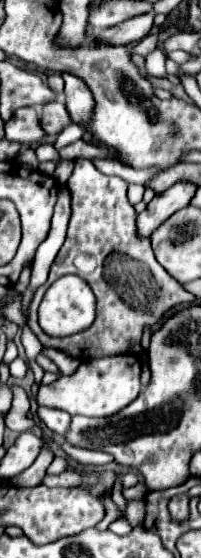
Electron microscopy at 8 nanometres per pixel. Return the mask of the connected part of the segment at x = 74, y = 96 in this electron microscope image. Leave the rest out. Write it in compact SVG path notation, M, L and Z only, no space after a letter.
M62 73L64 77L64 101L66 101L66 109L70 113L70 119L74 123L78 123L80 127L84 127L84 135L82 139L86 143L92 143L94 147L98 149L108 149L112 153L112 159L116 161L122 161L118 151L114 147L106 147L106 145L100 145L96 143L96 139L92 137L92 131L90 131L90 123L92 123L92 111L94 111L94 97L92 93L84 87L84 81L80 81L78 77L72 77L70 73Z

